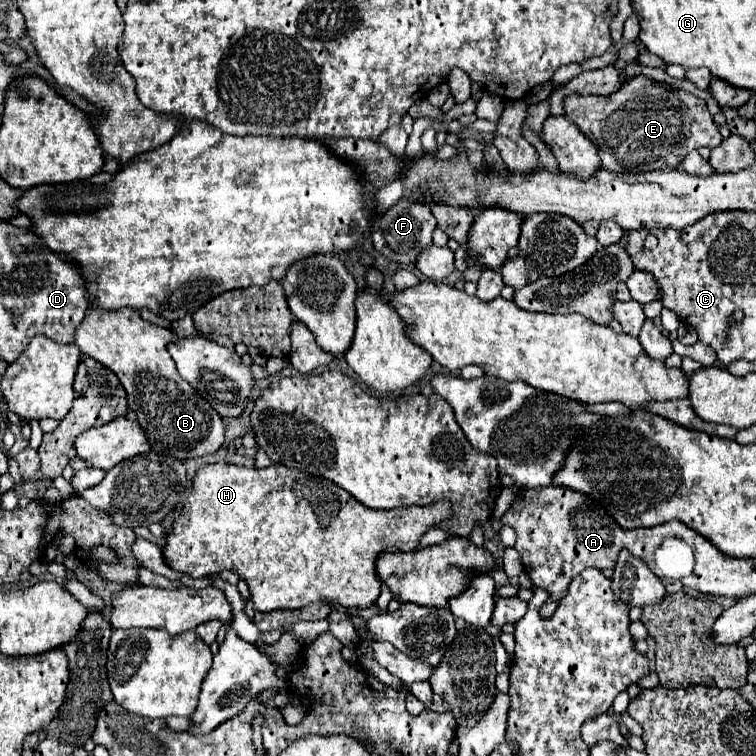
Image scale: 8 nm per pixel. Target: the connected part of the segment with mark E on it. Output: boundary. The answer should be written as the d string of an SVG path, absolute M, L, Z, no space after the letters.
M646 76L628 80L610 98L568 94L564 114L598 148L602 168L610 172L650 172L678 168L680 158L702 146L716 148L722 138L702 98L652 82Z

